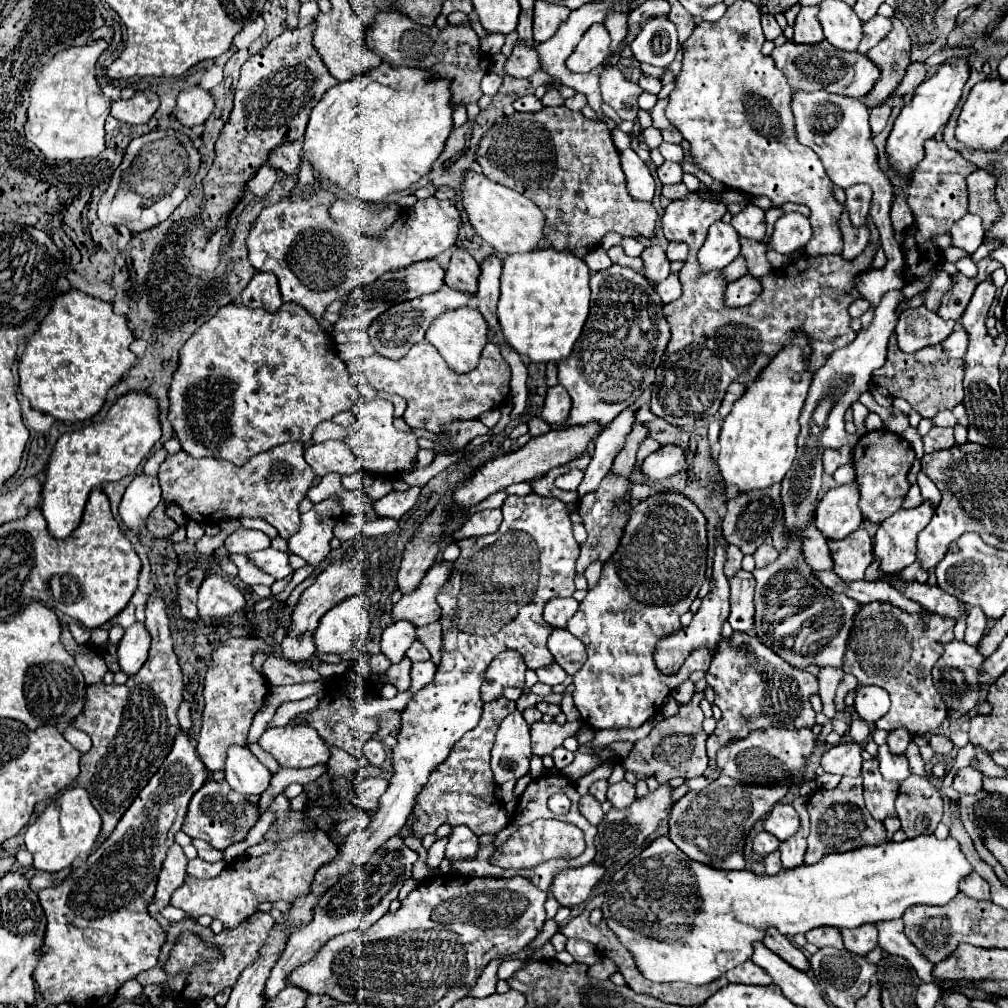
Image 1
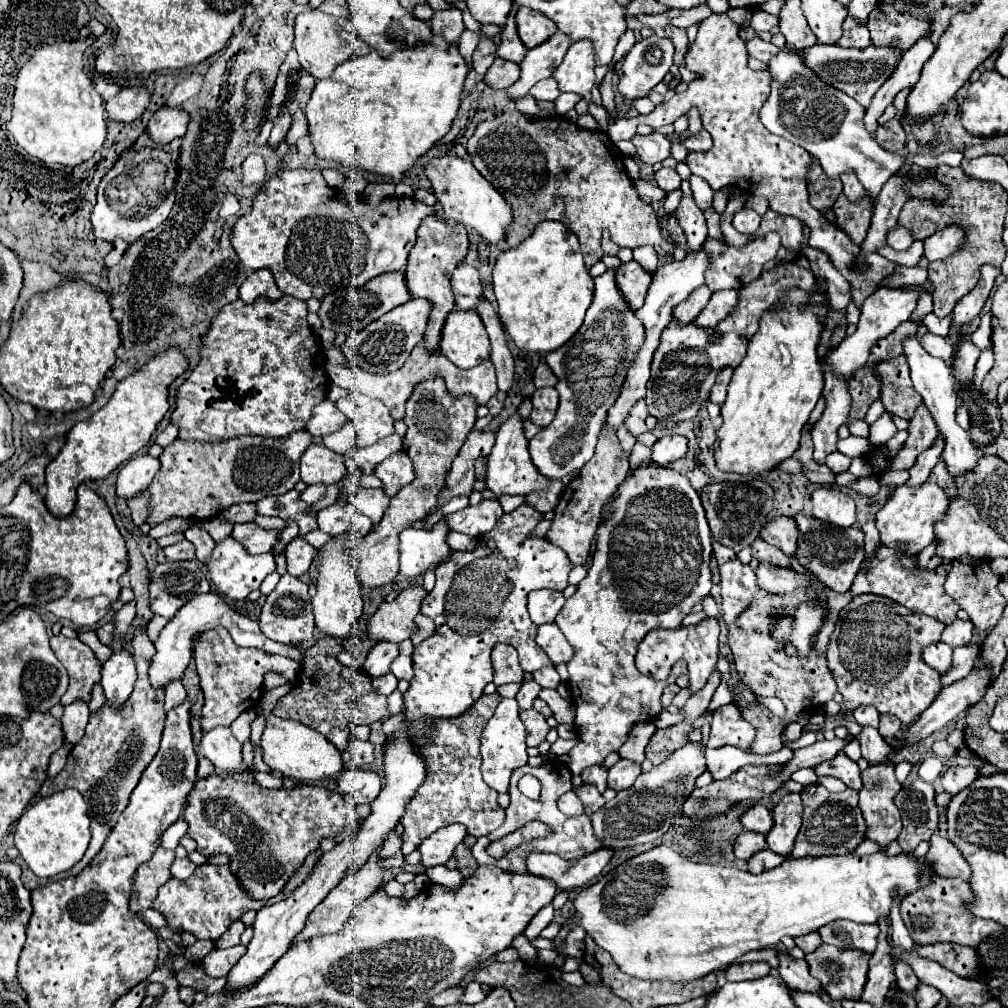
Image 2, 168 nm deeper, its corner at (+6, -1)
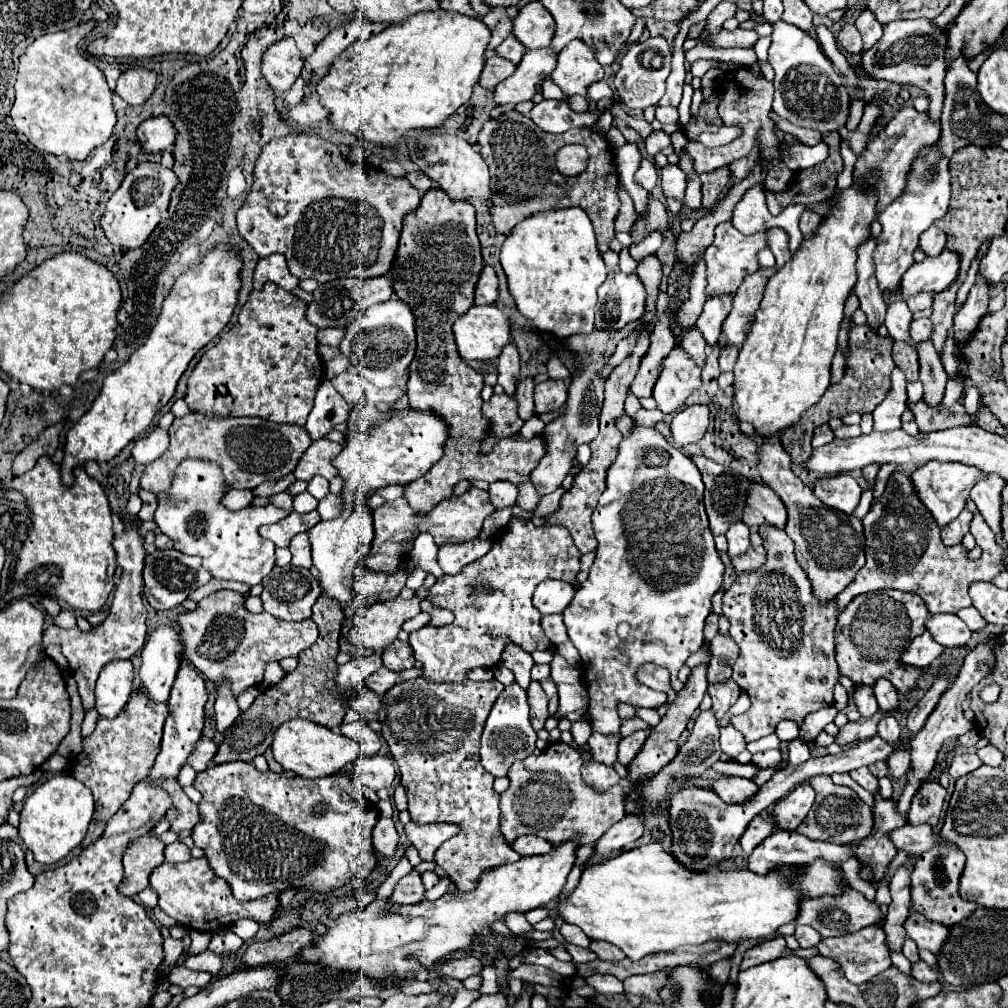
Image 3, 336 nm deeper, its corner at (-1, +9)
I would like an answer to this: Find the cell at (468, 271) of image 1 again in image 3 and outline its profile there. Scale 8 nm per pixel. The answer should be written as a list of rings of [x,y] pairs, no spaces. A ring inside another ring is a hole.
[[[485,265],[475,285],[475,305],[487,305],[497,299],[497,275],[495,269]]]

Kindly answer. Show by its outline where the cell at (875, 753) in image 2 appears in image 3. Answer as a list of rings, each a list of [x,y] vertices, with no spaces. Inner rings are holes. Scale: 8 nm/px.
[[[871,687],[857,689],[853,699],[855,699],[855,705],[857,705],[861,717],[873,717],[879,711],[879,705],[877,705],[877,701],[873,697],[873,689]]]

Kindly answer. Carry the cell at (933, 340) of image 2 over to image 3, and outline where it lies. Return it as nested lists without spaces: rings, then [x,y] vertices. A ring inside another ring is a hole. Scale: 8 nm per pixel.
[[[915,319],[911,323],[911,337],[915,341],[929,341],[933,335],[933,325],[931,319]]]

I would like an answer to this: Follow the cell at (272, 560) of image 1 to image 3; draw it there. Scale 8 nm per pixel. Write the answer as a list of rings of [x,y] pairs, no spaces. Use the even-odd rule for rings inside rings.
[[[185,459],[179,465],[169,493],[177,499],[177,505],[167,505],[161,495],[153,521],[175,541],[175,549],[201,557],[205,569],[211,571],[215,579],[239,581],[253,587],[269,575],[275,565],[275,545],[263,539],[257,529],[261,527],[261,521],[275,521],[275,515],[287,515],[287,511],[277,509],[275,505],[249,505],[237,513],[227,511],[221,505],[221,497],[225,495],[225,479],[219,465],[197,459]]]

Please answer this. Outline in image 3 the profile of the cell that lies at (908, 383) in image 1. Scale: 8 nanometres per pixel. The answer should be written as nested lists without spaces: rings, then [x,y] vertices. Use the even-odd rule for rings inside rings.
[[[895,341],[893,343],[893,361],[907,375],[909,383],[919,379],[919,361],[917,361],[917,353],[911,345],[907,345],[903,341]]]

